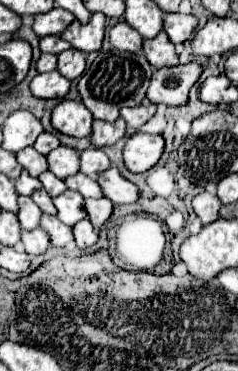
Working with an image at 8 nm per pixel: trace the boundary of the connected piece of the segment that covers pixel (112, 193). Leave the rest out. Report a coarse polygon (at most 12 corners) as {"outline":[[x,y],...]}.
{"outline":[[116,167],[98,177],[98,183],[116,205],[136,203],[140,189]]}

